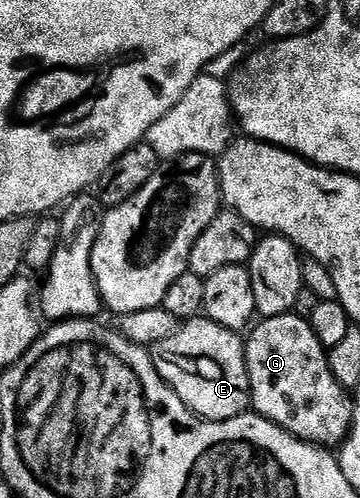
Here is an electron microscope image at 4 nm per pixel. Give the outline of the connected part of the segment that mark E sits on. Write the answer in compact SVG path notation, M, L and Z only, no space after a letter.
M201 316L185 321L180 329L174 332L174 336L151 347L150 353L152 363L155 364L156 371L160 373L164 383L188 405L189 410L197 418L210 422L221 422L230 420L239 414L249 413L252 404L250 376L244 355L245 345L245 339L237 331L222 328L211 322L206 316Z

